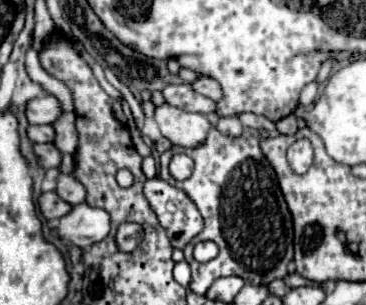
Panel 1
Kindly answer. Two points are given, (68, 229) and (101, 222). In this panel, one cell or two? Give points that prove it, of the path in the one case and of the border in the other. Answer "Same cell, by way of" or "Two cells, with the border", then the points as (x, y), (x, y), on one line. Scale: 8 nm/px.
Same cell, by way of (85, 231)

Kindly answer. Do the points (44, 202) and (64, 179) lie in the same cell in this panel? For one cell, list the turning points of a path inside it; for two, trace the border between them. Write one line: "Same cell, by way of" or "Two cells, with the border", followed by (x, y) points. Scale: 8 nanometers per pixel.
Two cells, with the border (55, 191), (63, 200), (65, 200), (65, 202), (71, 204), (72, 207)

